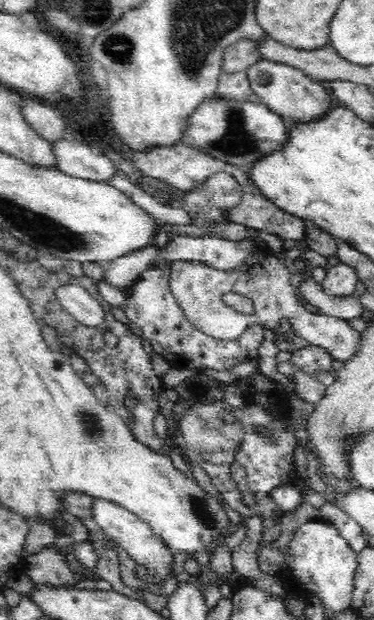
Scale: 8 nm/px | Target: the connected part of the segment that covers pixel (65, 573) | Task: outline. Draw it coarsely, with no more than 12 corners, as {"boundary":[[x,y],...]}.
{"boundary":[[52,546],[25,557],[37,585],[74,586],[65,555]]}

